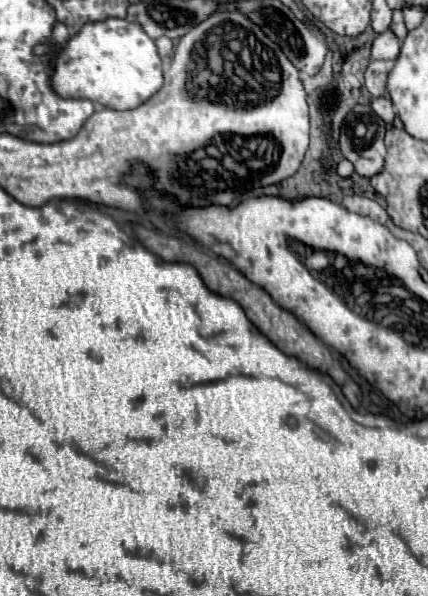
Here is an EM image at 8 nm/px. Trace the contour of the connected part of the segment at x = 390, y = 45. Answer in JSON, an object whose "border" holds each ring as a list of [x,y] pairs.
{"border":[[[392,30],[380,34],[372,44],[372,60],[396,60],[400,54],[400,44]]]}

